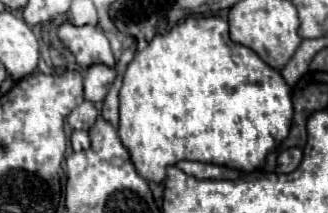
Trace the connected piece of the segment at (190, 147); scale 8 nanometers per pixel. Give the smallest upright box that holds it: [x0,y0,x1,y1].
[117,16,293,182]

